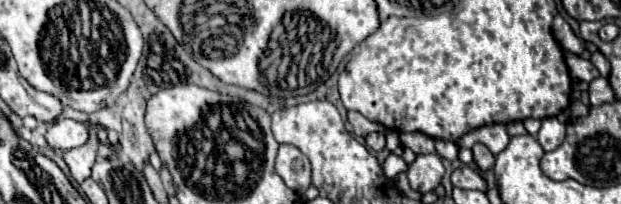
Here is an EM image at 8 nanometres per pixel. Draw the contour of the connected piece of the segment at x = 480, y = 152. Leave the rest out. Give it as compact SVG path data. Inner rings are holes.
M474 145L472 147L472 153L474 153L474 161L476 161L476 165L478 165L478 169L484 173L484 171L488 171L488 169L492 169L494 167L494 155L490 153L490 149L486 147L486 145Z

